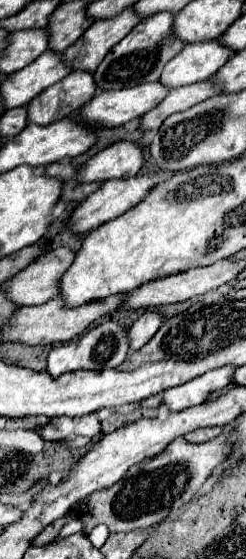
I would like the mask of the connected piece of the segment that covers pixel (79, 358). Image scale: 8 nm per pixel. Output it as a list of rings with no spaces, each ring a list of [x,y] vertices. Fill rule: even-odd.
[[[106,321],[86,331],[78,339],[70,341],[68,345],[54,347],[48,355],[48,373],[62,375],[66,371],[76,371],[76,369],[96,369],[98,371],[98,369],[118,367],[128,355],[130,355],[130,347],[128,347],[126,331],[116,321]]]

